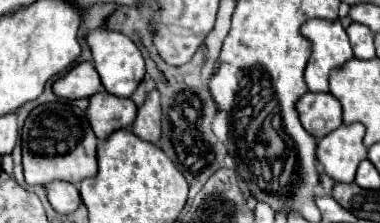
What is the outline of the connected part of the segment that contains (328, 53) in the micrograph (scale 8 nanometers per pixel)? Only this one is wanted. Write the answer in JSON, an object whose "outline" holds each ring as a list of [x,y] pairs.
{"outline":[[[310,19],[300,27],[300,33],[312,41],[312,55],[304,73],[306,85],[310,91],[328,91],[330,71],[354,57],[348,35],[340,19]]]}

